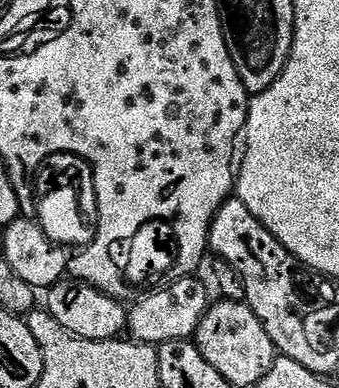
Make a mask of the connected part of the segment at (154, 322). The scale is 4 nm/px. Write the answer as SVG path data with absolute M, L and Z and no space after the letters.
M197 276L179 277L167 284L166 289L147 292L137 298L128 309L128 333L133 340L143 345L162 345L166 341L184 341L198 332L198 324L204 319L212 304L212 296Z

